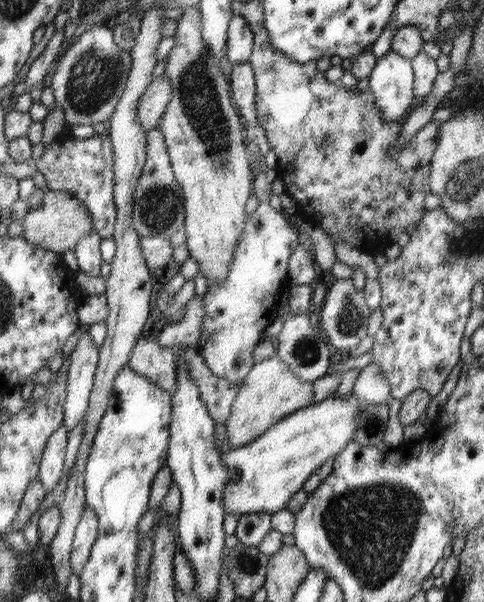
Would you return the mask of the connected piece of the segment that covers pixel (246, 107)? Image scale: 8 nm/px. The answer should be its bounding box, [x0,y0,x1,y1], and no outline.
[229,62,257,126]

